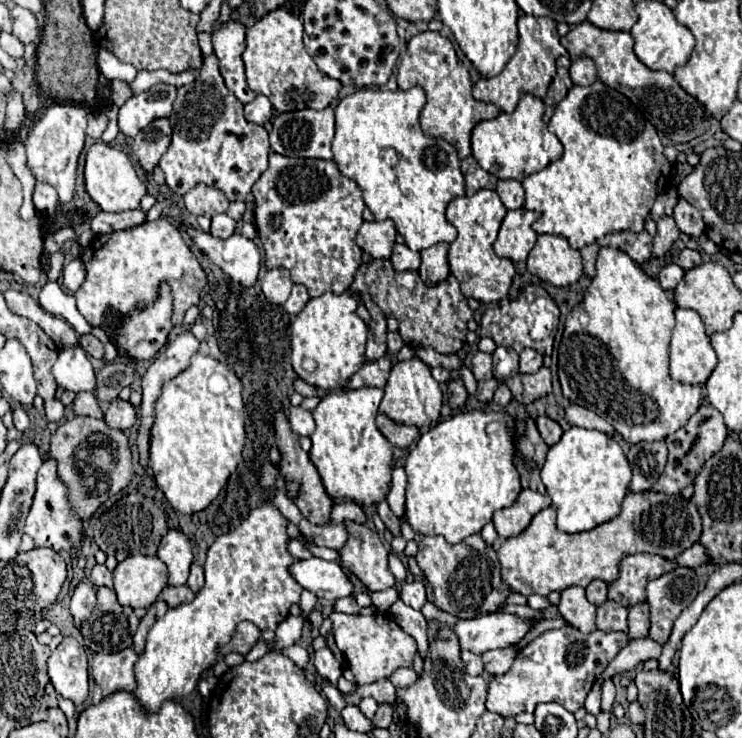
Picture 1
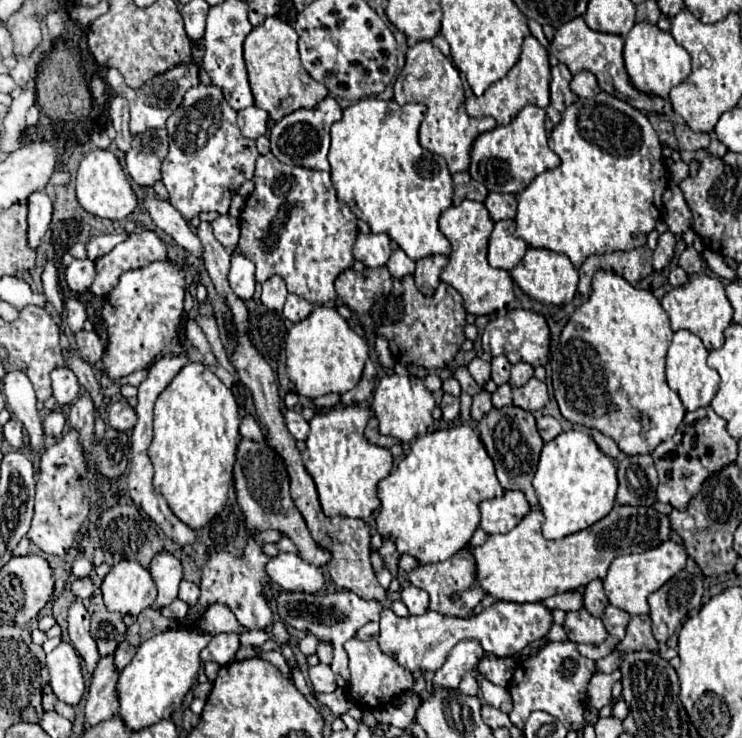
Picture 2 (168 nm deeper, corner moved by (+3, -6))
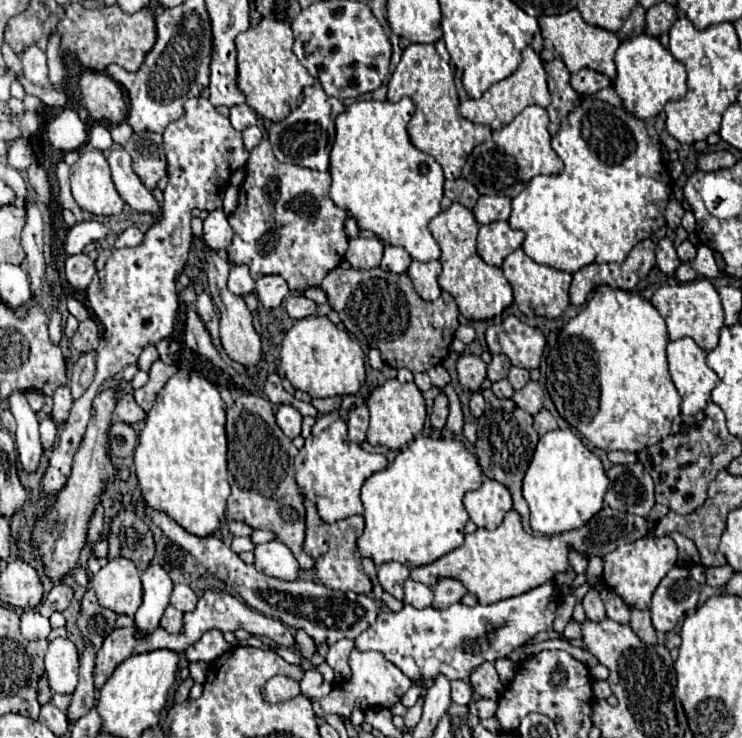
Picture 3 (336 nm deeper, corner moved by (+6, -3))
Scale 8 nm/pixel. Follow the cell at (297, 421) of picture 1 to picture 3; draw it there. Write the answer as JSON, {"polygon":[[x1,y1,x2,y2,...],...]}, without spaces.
{"polygon":[[282,404,278,410,276,410,276,422,278,426,282,428,282,432,292,440,296,436,300,436,300,422,302,422,302,416,300,412,290,406,290,404]]}

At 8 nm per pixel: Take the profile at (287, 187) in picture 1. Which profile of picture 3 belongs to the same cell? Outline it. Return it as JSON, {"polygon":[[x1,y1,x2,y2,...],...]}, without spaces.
{"polygon":[[264,138,250,152,238,208,228,216,234,230,234,238,226,248,228,260,232,264,246,264,252,278,280,274,292,292,318,286,342,262,348,248,348,236,344,234,348,214,330,200,328,190,328,172,278,162,270,142]]}

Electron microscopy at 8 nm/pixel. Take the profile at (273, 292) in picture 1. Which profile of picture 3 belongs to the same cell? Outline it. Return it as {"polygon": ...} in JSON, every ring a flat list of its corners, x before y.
{"polygon":[[270,274,270,276,260,276,256,280,256,296,264,304,266,310,274,310,282,306,282,300,290,294,288,284,282,276]]}

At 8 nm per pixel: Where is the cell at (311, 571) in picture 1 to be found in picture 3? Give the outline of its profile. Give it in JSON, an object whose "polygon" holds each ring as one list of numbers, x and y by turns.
{"polygon":[[268,542,254,546,254,568,260,572,280,578,280,580,296,580,298,578,298,562,292,556,290,548,282,542]]}

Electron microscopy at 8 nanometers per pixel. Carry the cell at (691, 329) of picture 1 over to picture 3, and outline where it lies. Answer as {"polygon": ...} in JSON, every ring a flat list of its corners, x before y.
{"polygon":[[680,338,668,344,668,364,682,398,682,414,706,408,712,388,720,382,716,372,706,366,706,352,692,338]]}

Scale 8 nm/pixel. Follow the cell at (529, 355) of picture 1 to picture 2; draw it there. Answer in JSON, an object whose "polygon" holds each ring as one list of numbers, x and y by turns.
{"polygon":[[515,363,513,365,513,371,511,371,511,385,515,385,515,387,521,387,521,385,525,385,529,379,533,377,533,367,529,365,529,363]]}

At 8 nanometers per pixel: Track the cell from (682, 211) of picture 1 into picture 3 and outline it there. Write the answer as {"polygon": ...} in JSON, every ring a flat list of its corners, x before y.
{"polygon":[[670,200,670,204,668,204,668,208,666,208,666,222,668,222,668,228,672,228,672,230,676,230,678,226,680,226,680,220,682,220,682,216,684,216,684,208,680,206,680,202,676,202,676,200]]}

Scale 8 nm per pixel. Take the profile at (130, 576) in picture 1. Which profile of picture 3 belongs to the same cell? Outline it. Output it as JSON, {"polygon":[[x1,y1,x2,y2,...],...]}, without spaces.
{"polygon":[[114,558,98,574,92,576,92,588,98,596,100,606,116,612,134,616,142,604,140,572,132,560]]}

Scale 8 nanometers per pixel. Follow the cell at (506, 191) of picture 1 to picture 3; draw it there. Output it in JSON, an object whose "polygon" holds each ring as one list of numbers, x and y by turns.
{"polygon":[[480,196,472,214,478,224,490,224,496,220,508,220,510,216,510,198,506,196]]}

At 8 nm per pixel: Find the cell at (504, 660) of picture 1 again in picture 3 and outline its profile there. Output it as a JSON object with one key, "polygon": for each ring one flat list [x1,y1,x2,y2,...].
{"polygon":[[484,662,480,668,476,668,472,672,470,684,478,696,490,698,490,700,498,700,502,690,504,690,494,664,490,664,490,662]]}

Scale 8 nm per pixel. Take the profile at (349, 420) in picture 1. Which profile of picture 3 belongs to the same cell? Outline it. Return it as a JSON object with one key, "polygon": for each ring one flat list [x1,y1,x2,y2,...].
{"polygon":[[338,412,324,414,316,418,312,426,312,434,306,438,306,444,300,448,296,456,296,484,300,492,316,504,320,518,326,524,336,520,344,520,354,514,362,514,360,488,366,478,386,468,386,456,372,454,362,450,358,444,350,442,348,428,344,418]]}

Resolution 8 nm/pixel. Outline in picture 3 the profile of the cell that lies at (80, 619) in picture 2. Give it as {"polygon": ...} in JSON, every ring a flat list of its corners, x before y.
{"polygon":[[86,642,82,658,80,658,80,682,72,694,72,702,66,710,68,720,76,722,82,718,92,706,94,706,94,680,92,680,92,670,94,670,94,646]]}

